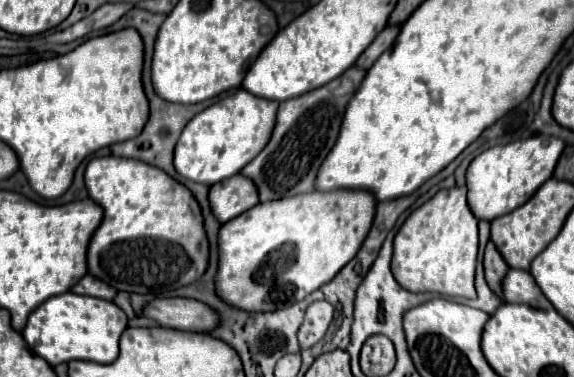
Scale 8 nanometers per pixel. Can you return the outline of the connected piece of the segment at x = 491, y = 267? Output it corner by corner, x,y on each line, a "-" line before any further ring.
489,242
485,248
485,280
489,284
489,288
501,298
503,302
503,290
501,290
501,282
509,270
509,266
505,264
505,260
501,258
501,254
495,250
495,244

